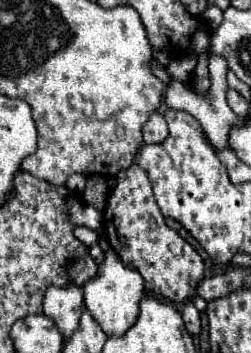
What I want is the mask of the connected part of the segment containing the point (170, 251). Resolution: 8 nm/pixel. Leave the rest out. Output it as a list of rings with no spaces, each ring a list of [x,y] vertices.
[[[131,164],[115,176],[115,186],[109,192],[103,210],[103,232],[121,262],[143,276],[145,292],[163,296],[171,302],[187,302],[195,296],[197,286],[203,280],[205,264],[197,250],[165,224],[147,172],[139,164]]]

